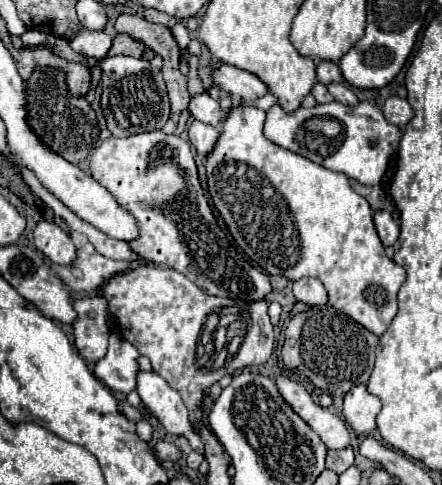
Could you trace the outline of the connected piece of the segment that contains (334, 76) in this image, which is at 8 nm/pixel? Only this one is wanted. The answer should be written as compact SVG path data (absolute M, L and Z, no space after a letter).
M318 62L316 76L318 76L318 82L322 82L322 84L344 82L344 78L342 78L342 74L340 74L340 66L334 64L334 62Z

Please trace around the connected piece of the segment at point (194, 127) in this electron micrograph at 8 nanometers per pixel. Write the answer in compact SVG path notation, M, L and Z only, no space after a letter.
M194 120L190 124L188 134L190 134L192 146L198 150L200 156L208 156L216 146L216 138L220 136L220 132L214 126L208 126L208 124L198 122L198 120Z

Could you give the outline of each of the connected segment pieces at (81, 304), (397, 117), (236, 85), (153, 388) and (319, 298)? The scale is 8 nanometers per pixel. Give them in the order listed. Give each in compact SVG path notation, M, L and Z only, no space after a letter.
M104 294L86 296L74 302L74 308L78 312L78 320L74 322L76 348L86 360L97 362L108 348L108 300Z
M390 96L386 102L384 102L384 118L394 124L394 126L400 126L400 130L408 124L408 120L414 116L414 110L410 108L410 104L398 96Z
M220 64L220 68L212 70L210 78L212 86L228 92L232 98L244 98L248 104L268 92L266 84L260 82L260 78L228 64Z
M138 370L136 380L138 380L136 392L138 392L142 404L146 406L146 410L150 414L154 414L158 418L158 422L166 428L166 432L188 438L190 446L194 446L194 450L202 452L202 442L190 426L188 408L184 406L182 396L174 388L170 388L168 382L154 370L152 372Z
M306 276L306 278L296 280L292 286L292 292L294 292L296 300L306 302L310 306L324 306L328 302L328 294L326 294L322 282L316 278Z

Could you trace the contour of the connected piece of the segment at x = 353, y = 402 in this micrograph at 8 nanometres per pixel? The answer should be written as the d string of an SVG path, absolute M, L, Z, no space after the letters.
M364 384L354 386L344 396L342 416L358 436L368 436L376 430L378 412L380 412L380 400L372 396Z

